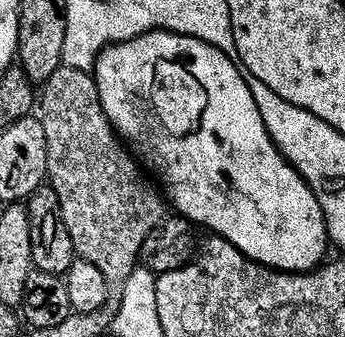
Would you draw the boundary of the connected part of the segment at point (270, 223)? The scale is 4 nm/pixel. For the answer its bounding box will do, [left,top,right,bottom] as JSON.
[92,31,328,273]

